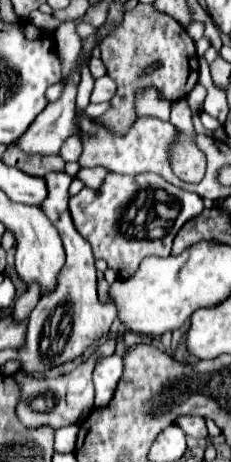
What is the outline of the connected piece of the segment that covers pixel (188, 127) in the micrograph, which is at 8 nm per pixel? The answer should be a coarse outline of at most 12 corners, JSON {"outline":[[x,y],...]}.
{"outline":[[186,99],[172,103],[178,141],[170,167],[186,183],[200,183],[206,157]]}

